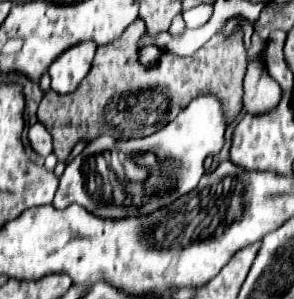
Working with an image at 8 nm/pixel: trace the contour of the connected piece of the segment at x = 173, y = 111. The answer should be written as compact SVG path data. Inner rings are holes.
M135 19L119 39L97 47L93 65L87 77L83 79L85 83L81 81L71 95L53 97L53 91L47 91L43 95L39 111L43 111L47 119L55 119L55 115L59 115L59 119L67 119L67 127L75 127L75 131L79 131L79 139L75 141L69 139L69 145L67 141L53 143L53 155L57 157L57 161L65 163L71 155L71 149L81 139L91 141L93 137L105 133L115 139L137 139L143 135L151 135L167 121L171 121L189 101L193 101L199 95L215 95L219 99L227 124L239 115L241 95L243 95L243 75L247 69L247 51L241 31L229 37L217 35L209 39L191 57L177 57L171 53L163 53L157 67L153 69L139 67L137 41L143 33L145 33L145 21ZM121 123L125 125L125 131L121 133L121 137L117 137L115 131Z

